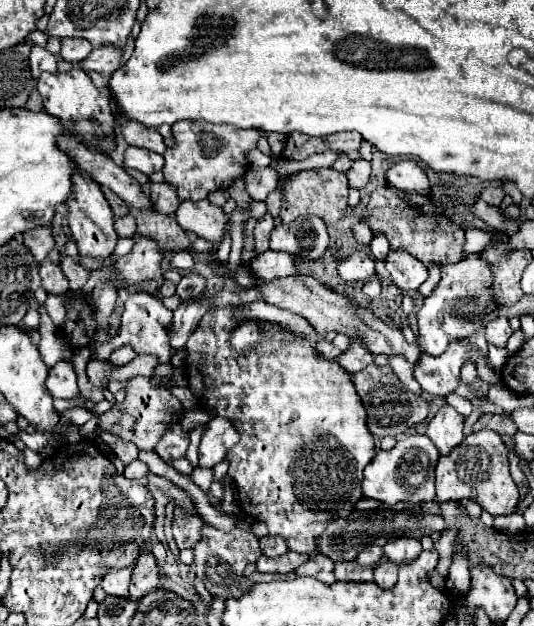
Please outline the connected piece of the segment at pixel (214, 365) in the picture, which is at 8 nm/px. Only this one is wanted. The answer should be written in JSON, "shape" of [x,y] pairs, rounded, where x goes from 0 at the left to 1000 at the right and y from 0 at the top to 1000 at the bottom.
{"shape":[[[423,489],[423,492],[401,492],[393,495],[371,518],[367,530],[352,540],[348,546],[348,591],[352,591],[352,617],[360,623],[360,629],[371,636],[371,649],[401,658],[401,665],[416,665],[423,671],[431,671],[442,684],[442,690],[449,693],[449,706],[442,712],[434,712],[427,719],[427,725],[419,728],[419,735],[431,741],[427,748],[427,760],[442,770],[442,789],[446,789],[446,805],[449,812],[472,824],[476,831],[487,831],[502,840],[502,850],[509,856],[528,856],[539,866],[539,875],[551,882],[566,882],[566,885],[581,885],[592,882],[592,859],[607,850],[610,834],[622,834],[622,827],[637,827],[648,824],[663,815],[663,805],[674,799],[678,792],[678,751],[685,748],[685,741],[700,732],[700,696],[689,690],[685,681],[685,655],[667,629],[667,620],[655,607],[655,597],[648,597],[648,591],[640,591],[640,585],[633,585],[633,578],[618,578],[610,572],[603,572],[592,556],[584,553],[581,543],[558,540],[551,537],[551,543],[536,546],[532,543],[532,530],[528,521],[517,514],[502,514],[502,521],[513,521],[513,534],[498,534],[498,540],[491,540],[491,553],[483,553],[483,559],[461,559],[461,565],[438,565],[438,559],[431,559],[431,527],[438,527],[438,521],[446,521],[446,514],[453,514],[457,508],[442,508],[442,492],[438,489]]]}

